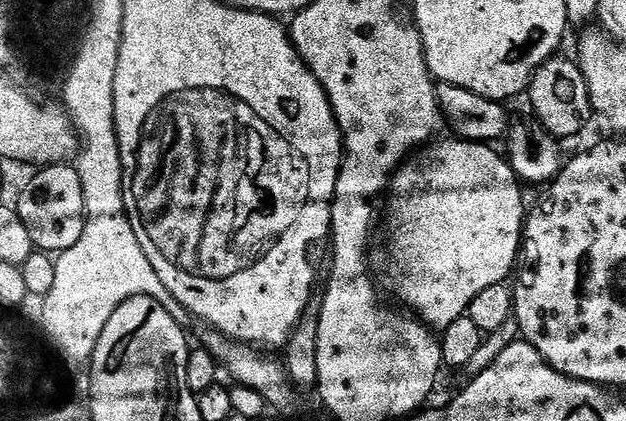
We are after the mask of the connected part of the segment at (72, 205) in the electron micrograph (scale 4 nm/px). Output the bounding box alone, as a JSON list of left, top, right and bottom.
[17,165,87,255]

